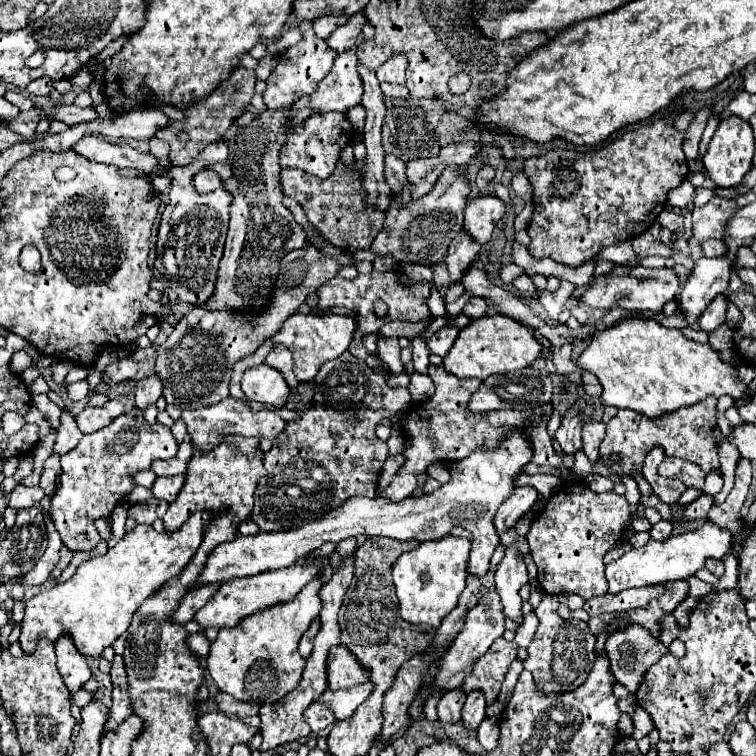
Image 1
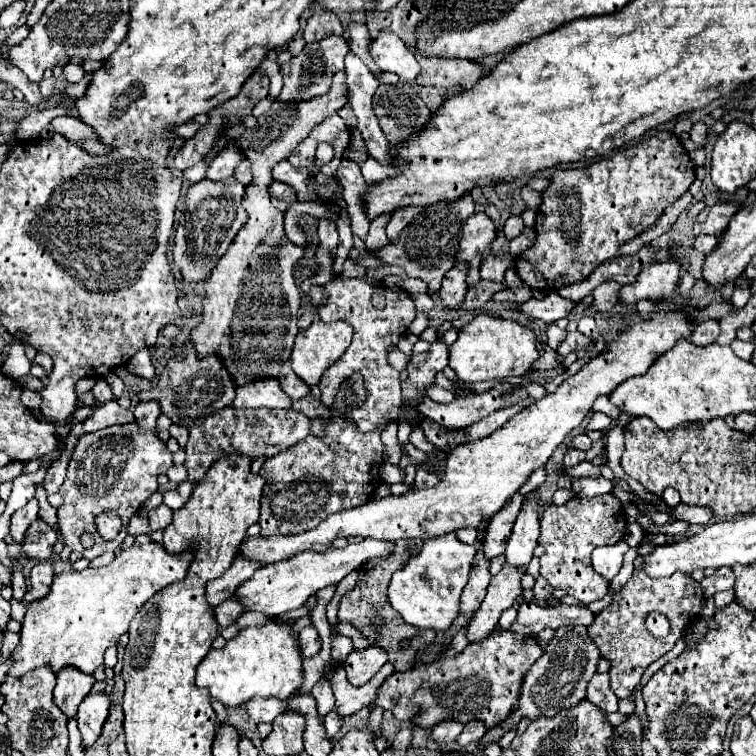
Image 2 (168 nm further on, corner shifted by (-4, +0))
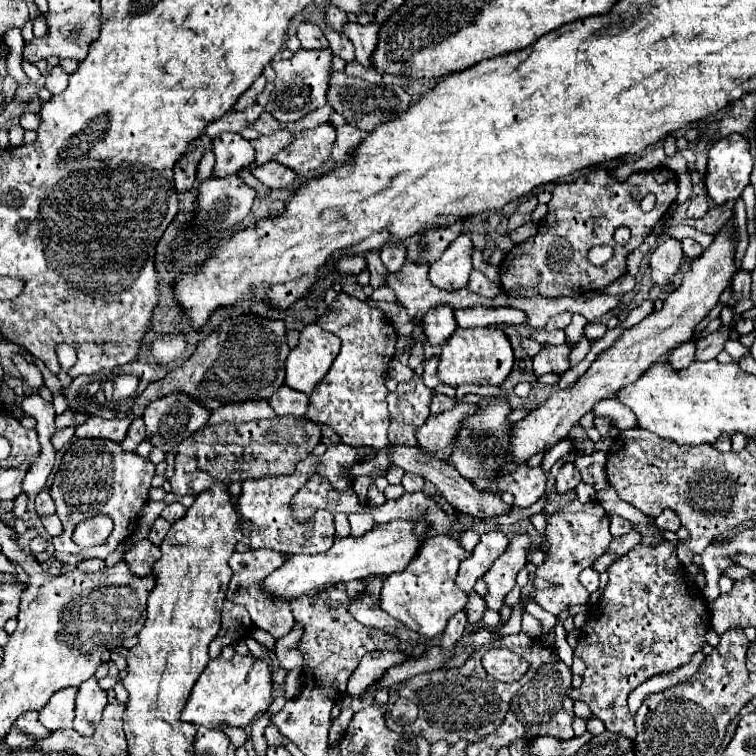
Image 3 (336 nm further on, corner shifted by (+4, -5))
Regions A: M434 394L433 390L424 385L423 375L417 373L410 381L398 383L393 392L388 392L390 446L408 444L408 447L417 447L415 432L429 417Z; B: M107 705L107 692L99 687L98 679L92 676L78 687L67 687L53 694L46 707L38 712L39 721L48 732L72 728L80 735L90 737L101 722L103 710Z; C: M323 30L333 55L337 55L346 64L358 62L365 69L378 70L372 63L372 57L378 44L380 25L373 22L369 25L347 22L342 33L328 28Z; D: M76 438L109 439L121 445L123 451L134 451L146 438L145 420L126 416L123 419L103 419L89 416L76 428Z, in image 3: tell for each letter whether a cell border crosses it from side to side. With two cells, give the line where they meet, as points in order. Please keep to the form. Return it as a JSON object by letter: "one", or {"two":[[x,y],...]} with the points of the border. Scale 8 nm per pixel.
{"A":"one","B":{"two":[[78,687],[73,709],[72,727]]},"C":{"two":[[342,33],[350,40],[356,61]]},"D":{"two":[[132,416],[126,434],[120,443]]}}

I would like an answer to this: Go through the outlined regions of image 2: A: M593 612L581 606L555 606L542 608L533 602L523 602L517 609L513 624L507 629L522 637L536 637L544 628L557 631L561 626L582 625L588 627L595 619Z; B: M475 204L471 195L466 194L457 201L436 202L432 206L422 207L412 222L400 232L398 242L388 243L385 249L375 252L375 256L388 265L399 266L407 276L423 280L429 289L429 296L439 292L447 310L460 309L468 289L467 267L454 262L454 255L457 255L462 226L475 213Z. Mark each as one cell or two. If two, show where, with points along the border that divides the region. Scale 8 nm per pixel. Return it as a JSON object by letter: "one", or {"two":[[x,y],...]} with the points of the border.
{"A":"one","B":{"two":[[456,263],[442,278],[439,291]]}}

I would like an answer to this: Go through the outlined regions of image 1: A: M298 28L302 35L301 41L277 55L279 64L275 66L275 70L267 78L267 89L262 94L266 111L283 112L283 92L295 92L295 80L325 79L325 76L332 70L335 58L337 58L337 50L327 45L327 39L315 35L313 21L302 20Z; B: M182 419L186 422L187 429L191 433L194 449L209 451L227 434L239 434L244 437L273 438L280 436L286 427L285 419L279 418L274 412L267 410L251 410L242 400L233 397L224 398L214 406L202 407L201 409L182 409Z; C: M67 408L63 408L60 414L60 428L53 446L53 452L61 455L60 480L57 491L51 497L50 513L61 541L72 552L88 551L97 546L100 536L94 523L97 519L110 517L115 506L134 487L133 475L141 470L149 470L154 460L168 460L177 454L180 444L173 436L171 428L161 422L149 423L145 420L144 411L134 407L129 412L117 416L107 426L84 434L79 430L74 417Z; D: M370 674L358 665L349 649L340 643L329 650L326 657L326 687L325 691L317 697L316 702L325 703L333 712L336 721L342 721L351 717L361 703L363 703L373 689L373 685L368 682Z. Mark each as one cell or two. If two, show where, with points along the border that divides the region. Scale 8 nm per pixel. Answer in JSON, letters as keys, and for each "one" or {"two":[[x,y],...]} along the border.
{"A":"one","B":"one","C":{"two":[[84,434],[71,449],[61,455]]},"D":{"two":[[367,682],[334,690],[327,688]]}}

